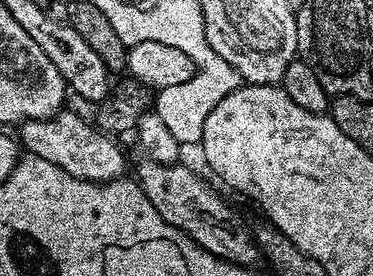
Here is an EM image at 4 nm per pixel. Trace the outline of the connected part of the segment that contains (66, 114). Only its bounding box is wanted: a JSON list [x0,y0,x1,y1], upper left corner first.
[20,110,126,184]

